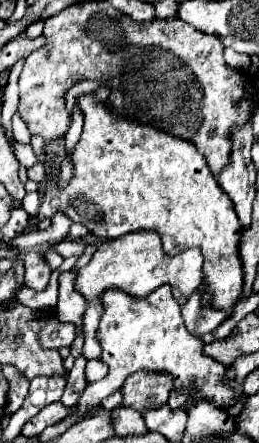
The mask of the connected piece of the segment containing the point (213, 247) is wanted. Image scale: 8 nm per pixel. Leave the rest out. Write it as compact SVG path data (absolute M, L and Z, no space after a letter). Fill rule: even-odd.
M91 93L79 95L77 105L83 113L85 123L81 139L69 155L73 177L65 189L59 189L57 163L51 163L51 175L45 185L39 215L29 221L29 227L41 219L53 217L55 213L63 213L71 221L85 225L99 239L117 239L125 233L153 229L159 233L167 255L179 255L191 247L199 247L205 257L205 291L213 291L213 309L233 313L233 307L239 301L243 289L243 267L239 259L239 239L243 227L239 225L231 199L223 193L223 189L219 189L213 173L207 169L205 157L189 141L171 137L169 133L163 133L151 125L143 125L139 121L111 113L111 109L107 109L107 103L97 101Z

